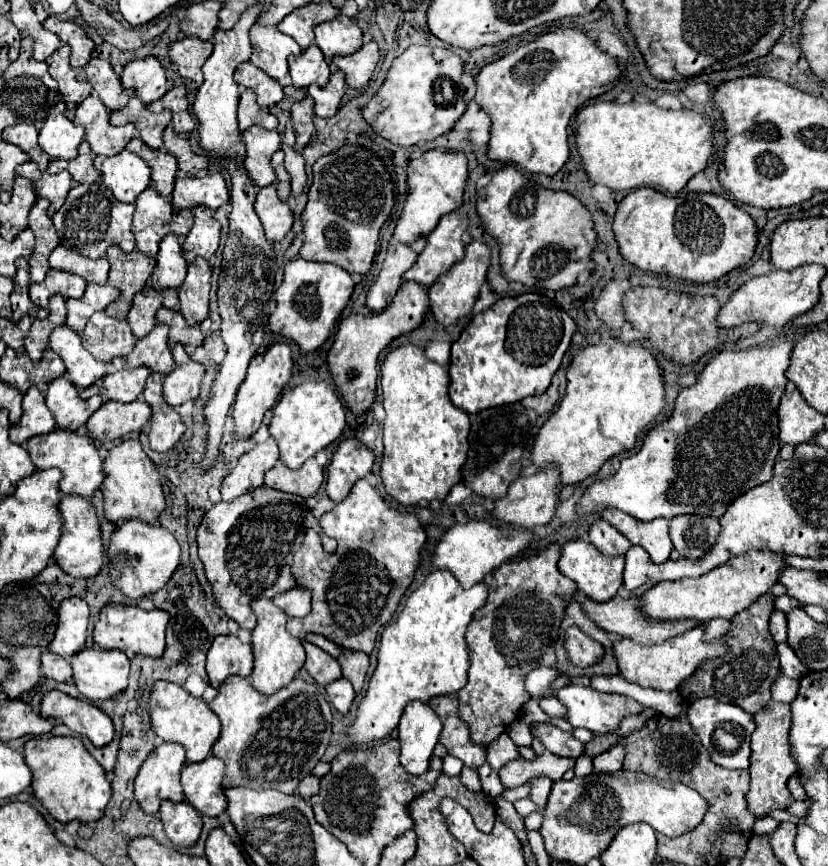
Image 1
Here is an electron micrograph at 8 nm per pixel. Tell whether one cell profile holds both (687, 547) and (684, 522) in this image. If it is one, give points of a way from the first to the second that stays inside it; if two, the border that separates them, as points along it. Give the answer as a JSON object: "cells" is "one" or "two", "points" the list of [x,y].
{"cells":"one","points":[[686,547],[676,538]]}

